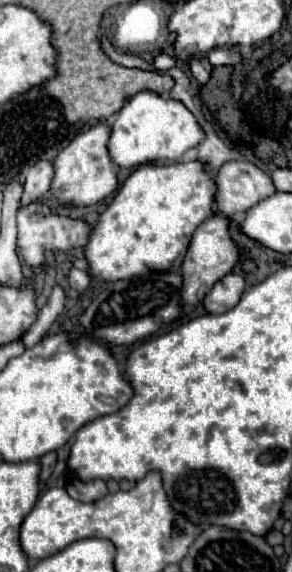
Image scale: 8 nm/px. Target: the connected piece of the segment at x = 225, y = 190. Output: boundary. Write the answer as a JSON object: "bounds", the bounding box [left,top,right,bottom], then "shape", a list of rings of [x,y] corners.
{"bounds":[213,159,275,219],"shape":[[[245,159],[223,163],[213,175],[213,181],[217,211],[233,219],[275,193],[271,177]]]}

